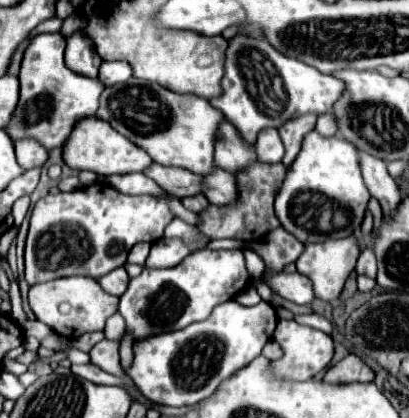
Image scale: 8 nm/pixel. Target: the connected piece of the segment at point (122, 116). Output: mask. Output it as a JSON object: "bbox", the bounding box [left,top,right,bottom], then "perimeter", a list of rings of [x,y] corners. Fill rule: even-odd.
{"bbox":[97,77,223,175],"perimeter":[[[131,77],[125,83],[105,87],[99,97],[97,117],[109,121],[115,131],[125,135],[131,143],[149,153],[155,163],[175,165],[191,173],[205,175],[215,167],[213,143],[223,115],[197,95],[181,95],[157,83]]]}

